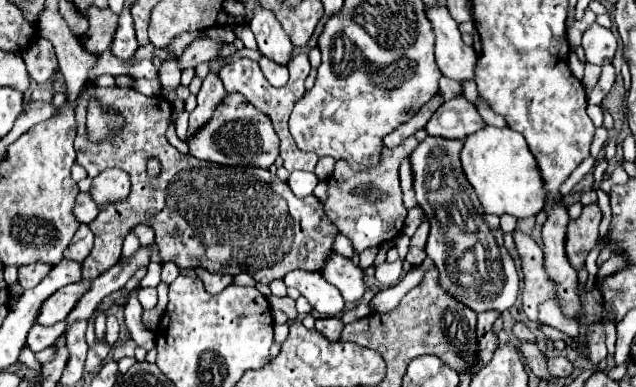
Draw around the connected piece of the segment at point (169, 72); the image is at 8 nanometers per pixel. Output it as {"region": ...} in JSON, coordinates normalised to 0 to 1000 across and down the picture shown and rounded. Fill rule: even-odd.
{"region":[[[278,150],[261,152],[261,158],[252,163],[252,214],[264,235],[261,240],[264,261],[274,256],[274,235],[270,230],[277,230],[283,220],[285,191]]]}

